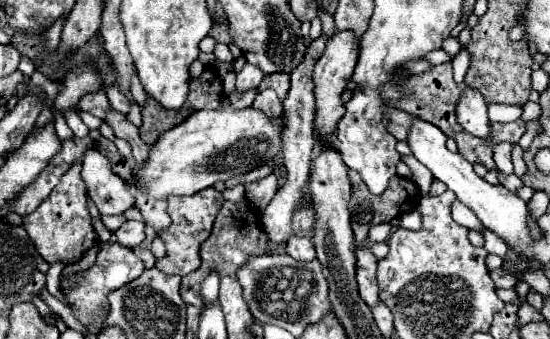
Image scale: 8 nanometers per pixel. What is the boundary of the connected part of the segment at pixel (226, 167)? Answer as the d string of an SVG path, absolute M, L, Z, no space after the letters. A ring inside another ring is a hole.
M231 107L195 111L187 121L159 137L157 145L151 147L147 163L139 171L133 171L135 183L149 189L153 197L167 199L169 195L191 195L213 187L217 181L249 173L255 167L273 163L281 147L283 125L283 113L279 117L267 117L255 107L243 111Z

